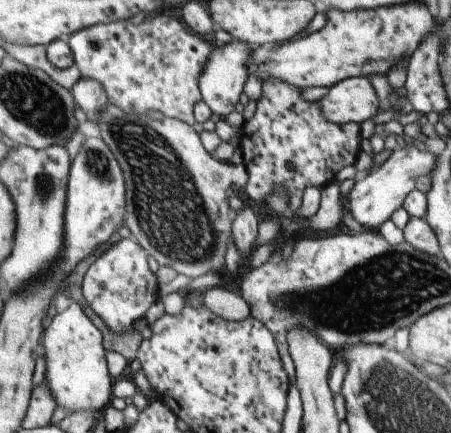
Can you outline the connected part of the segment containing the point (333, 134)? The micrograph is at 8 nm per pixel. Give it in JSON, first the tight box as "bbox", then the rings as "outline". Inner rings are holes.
{"bbox":[239,77,360,213],"outline":[[[267,77],[262,82],[259,99],[253,116],[243,122],[239,128],[239,153],[242,164],[246,168],[247,181],[243,190],[253,202],[261,202],[275,185],[284,186],[289,195],[288,211],[296,213],[302,203],[302,192],[306,186],[321,188],[334,180],[335,174],[344,166],[354,163],[357,153],[360,151],[359,125],[355,123],[343,123],[336,125],[320,115],[319,101],[307,101],[301,97],[301,90],[286,82]]]}

